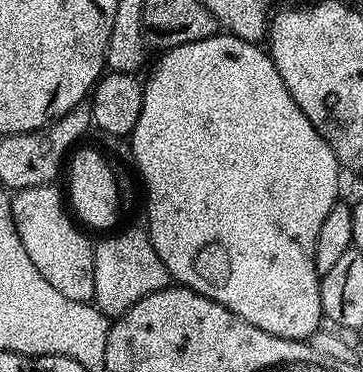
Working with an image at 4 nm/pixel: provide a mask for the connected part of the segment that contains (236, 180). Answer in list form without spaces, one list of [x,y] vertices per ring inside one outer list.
[[[218,33],[210,39],[199,39],[194,43],[181,43],[168,48],[161,59],[161,64],[153,71],[153,76],[143,87],[141,96],[141,116],[131,132],[133,155],[137,158],[137,167],[145,178],[145,187],[149,190],[149,227],[147,234],[157,256],[165,265],[165,270],[173,275],[178,284],[191,291],[198,291],[208,299],[216,299],[224,307],[236,313],[245,322],[255,325],[282,339],[308,340],[309,334],[323,323],[321,314],[321,284],[317,270],[317,234],[327,217],[327,213],[338,202],[337,154],[332,149],[330,140],[320,135],[318,128],[299,109],[299,105],[289,95],[285,82],[277,71],[268,54],[257,48],[256,42],[238,39],[232,33]]]

